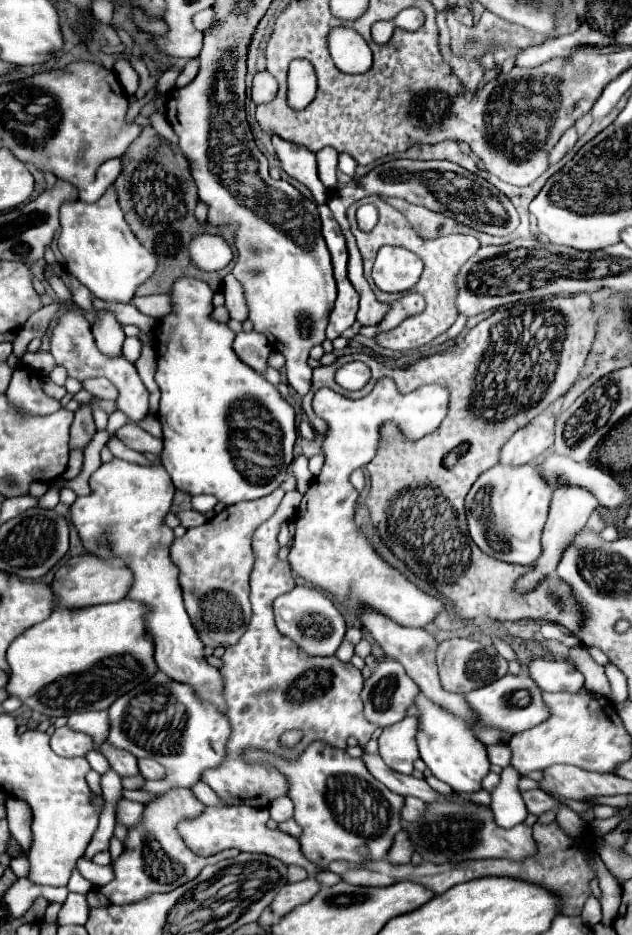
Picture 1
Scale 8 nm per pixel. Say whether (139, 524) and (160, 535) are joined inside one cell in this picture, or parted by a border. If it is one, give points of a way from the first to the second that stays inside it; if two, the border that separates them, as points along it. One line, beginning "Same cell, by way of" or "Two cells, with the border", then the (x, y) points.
Same cell, by way of (150, 525)

